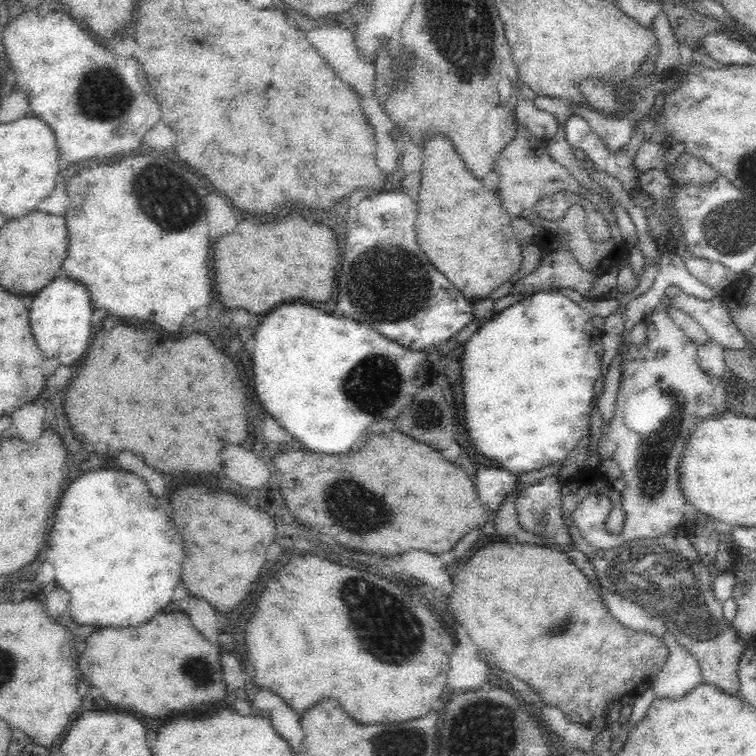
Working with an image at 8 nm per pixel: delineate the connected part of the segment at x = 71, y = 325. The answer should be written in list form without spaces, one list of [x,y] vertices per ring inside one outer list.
[[[56,278],[50,286],[39,290],[34,298],[28,300],[34,300],[29,310],[31,331],[45,358],[56,356],[62,366],[70,366],[76,360],[80,360],[92,338],[90,336],[92,304],[86,286],[82,286],[80,282],[72,282],[68,278],[66,280]]]

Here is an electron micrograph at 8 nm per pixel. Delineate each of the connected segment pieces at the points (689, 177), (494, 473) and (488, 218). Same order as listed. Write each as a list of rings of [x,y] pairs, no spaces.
[[[687,151],[679,154],[672,167],[666,166],[664,172],[680,185],[692,183],[692,185],[708,185],[712,183],[719,173],[716,169],[701,158],[692,156]]]
[[[474,464],[474,467],[475,486],[480,502],[484,502],[495,514],[498,506],[504,501],[504,496],[514,490],[516,474],[500,467],[489,467],[484,464]]]
[[[438,134],[425,140],[422,180],[418,210],[420,218],[416,222],[416,240],[422,252],[432,260],[432,264],[458,288],[460,293],[470,301],[479,301],[489,297],[501,284],[509,281],[518,273],[522,262],[522,246],[514,235],[511,216],[500,207],[497,194],[488,189],[488,184],[476,178],[464,168],[464,161],[452,147],[448,137]]]

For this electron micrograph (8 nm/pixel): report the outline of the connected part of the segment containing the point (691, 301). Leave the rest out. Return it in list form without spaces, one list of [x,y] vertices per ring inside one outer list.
[[[681,292],[679,296],[672,298],[671,306],[680,308],[696,319],[711,336],[712,341],[726,348],[748,350],[752,346],[732,321],[722,300],[700,300]]]

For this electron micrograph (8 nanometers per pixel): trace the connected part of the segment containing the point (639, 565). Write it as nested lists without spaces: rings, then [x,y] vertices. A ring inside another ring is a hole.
[[[598,469],[580,471],[567,479],[566,486],[561,486],[562,518],[574,549],[585,554],[599,584],[634,601],[652,616],[662,620],[676,641],[698,660],[705,683],[728,694],[738,694],[738,668],[745,650],[744,640],[739,638],[732,625],[724,621],[723,603],[716,600],[712,593],[712,577],[697,554],[692,540],[674,534],[657,539],[636,539],[610,550],[596,548],[584,540],[580,529],[574,526],[573,512],[584,498],[597,494],[606,495],[610,499],[610,512],[604,524],[609,533],[619,534],[623,528],[621,494],[612,490],[611,480],[604,477]]]

